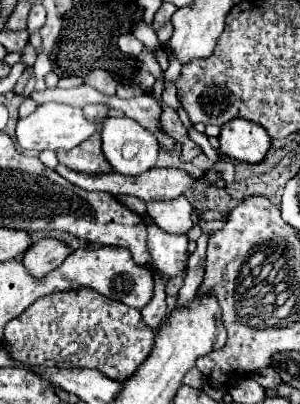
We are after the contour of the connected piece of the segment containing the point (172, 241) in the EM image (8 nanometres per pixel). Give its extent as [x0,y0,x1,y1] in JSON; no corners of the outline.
[148,223,186,277]

